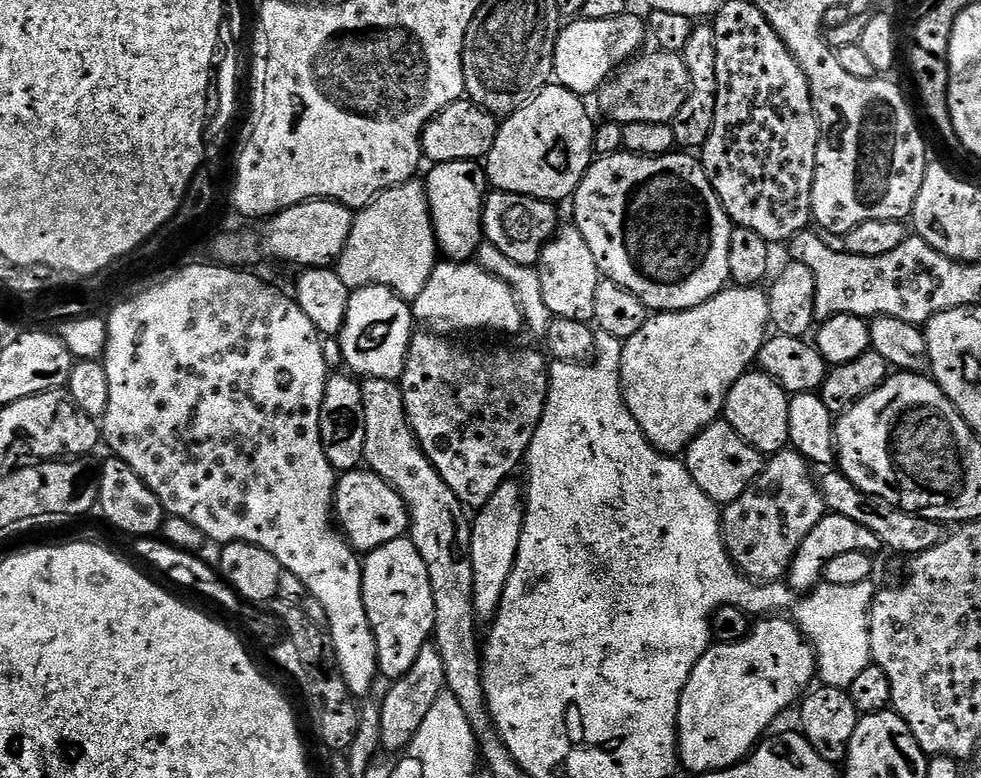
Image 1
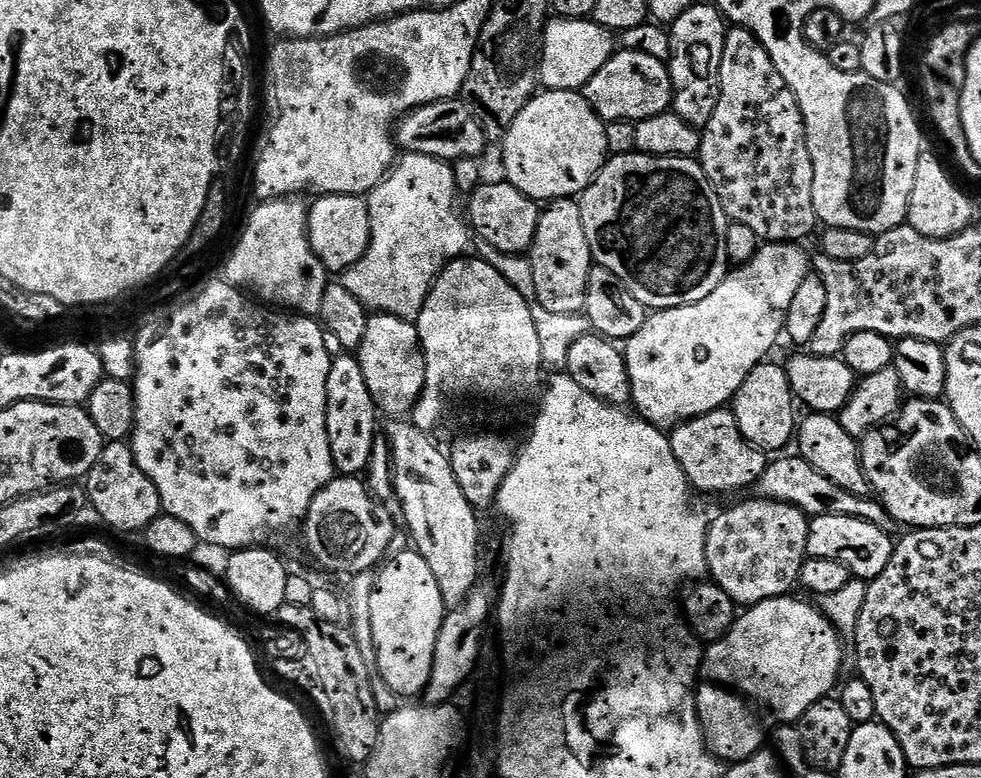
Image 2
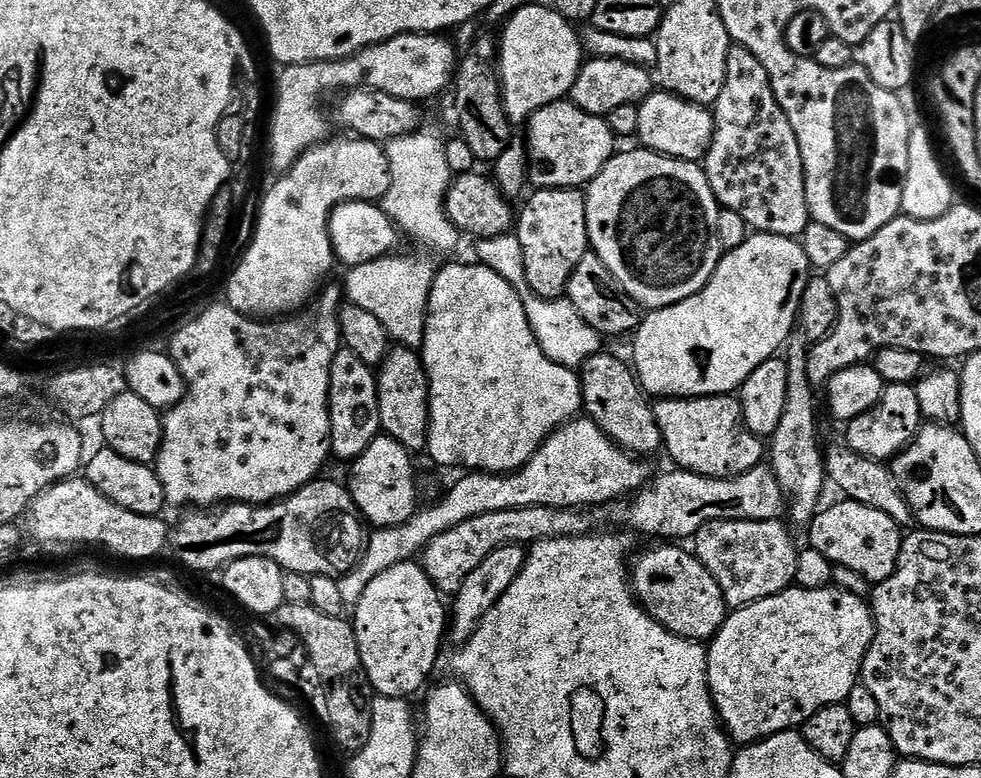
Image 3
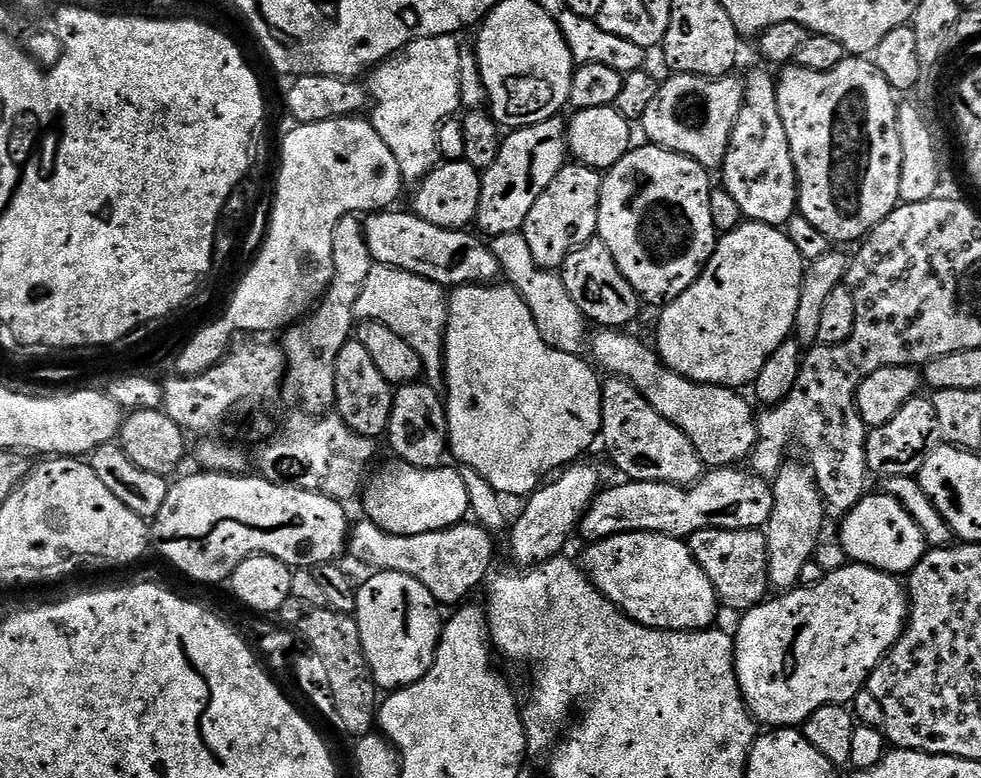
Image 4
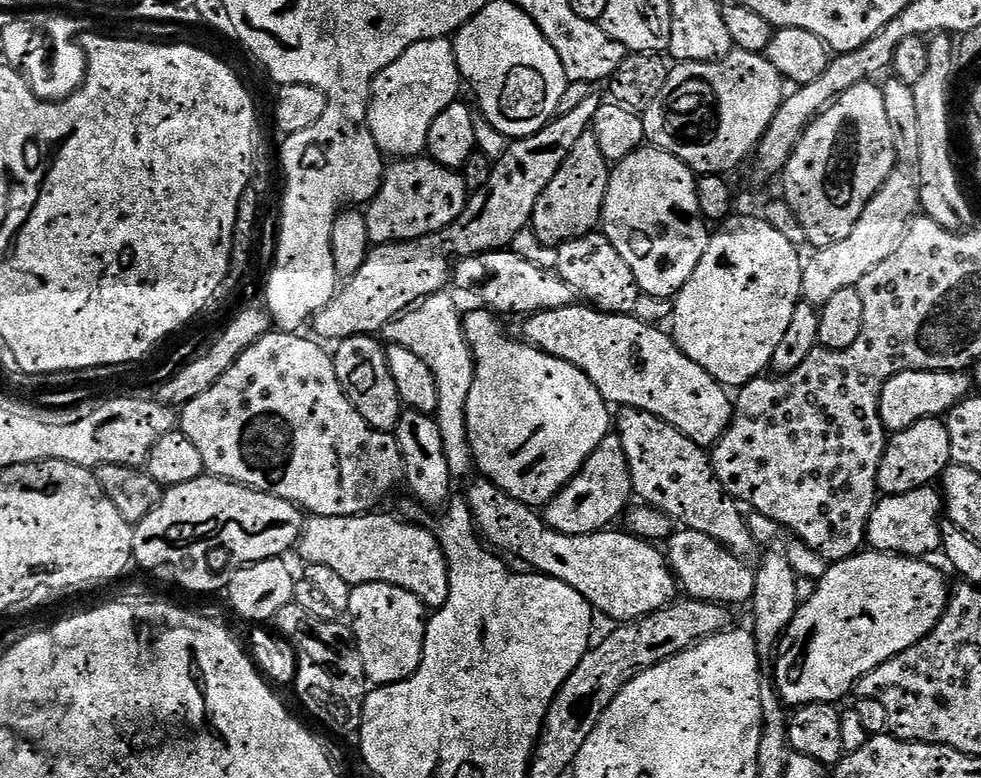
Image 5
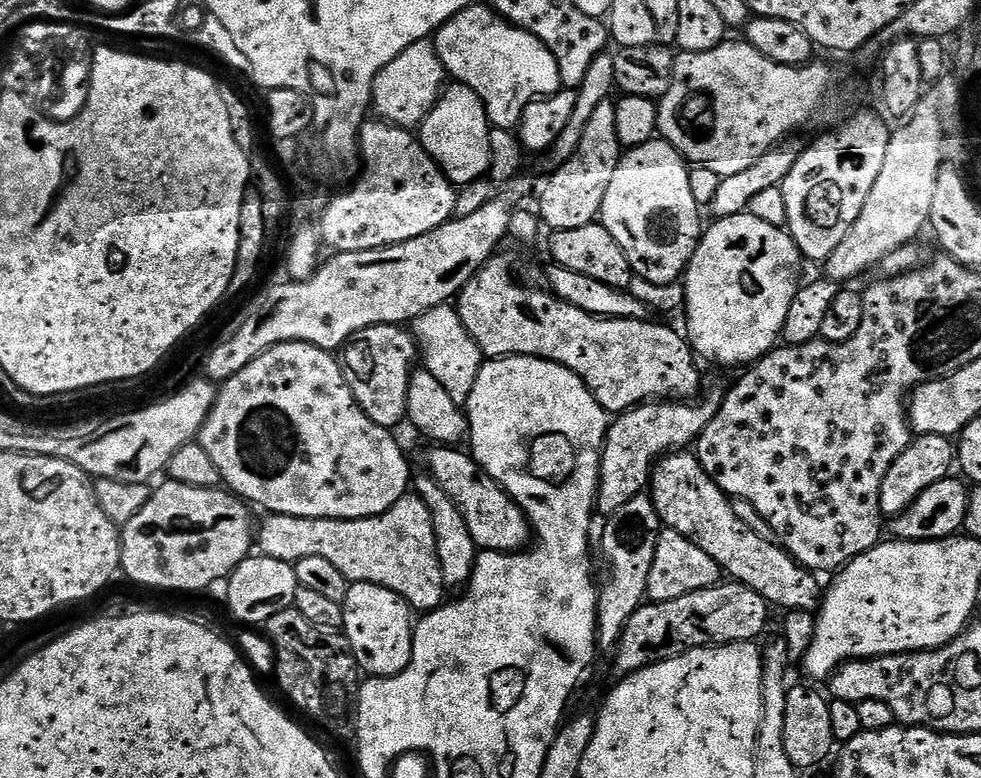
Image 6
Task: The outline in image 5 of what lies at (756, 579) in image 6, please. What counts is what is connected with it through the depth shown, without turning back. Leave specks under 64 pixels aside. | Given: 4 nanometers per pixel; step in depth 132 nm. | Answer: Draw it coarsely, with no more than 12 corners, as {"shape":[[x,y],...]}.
{"shape":[[620,408],[633,493],[752,558],[756,540],[709,453]]}

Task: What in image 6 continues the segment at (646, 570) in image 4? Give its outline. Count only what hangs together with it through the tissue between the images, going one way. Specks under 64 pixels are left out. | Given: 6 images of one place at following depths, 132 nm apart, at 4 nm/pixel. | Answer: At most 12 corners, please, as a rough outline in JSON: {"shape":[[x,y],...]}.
{"shape":[[432,446],[432,479],[488,554],[527,549],[532,526],[467,451]]}

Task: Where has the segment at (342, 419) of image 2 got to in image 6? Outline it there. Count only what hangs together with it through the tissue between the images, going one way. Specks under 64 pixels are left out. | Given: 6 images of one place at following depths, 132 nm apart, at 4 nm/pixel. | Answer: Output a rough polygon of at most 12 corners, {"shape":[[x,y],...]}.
{"shape":[[379,324],[344,345],[342,367],[357,406],[396,430],[416,337]]}

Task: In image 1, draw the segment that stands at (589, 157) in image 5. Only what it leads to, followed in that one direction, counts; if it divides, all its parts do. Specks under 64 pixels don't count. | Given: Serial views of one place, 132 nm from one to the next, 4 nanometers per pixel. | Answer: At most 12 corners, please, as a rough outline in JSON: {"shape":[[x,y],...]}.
{"shape":[[575,226],[540,255],[542,299],[555,319],[595,321],[602,277]]}

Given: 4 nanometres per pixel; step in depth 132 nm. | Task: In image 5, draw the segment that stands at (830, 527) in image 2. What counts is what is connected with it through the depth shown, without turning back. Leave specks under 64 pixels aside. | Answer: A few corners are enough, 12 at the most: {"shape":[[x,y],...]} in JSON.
{"shape":[[935,487],[877,499],[869,549],[939,553],[942,496]]}

